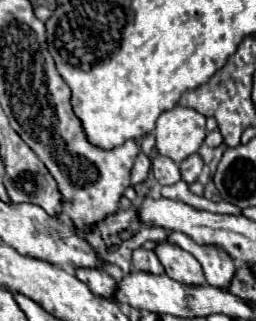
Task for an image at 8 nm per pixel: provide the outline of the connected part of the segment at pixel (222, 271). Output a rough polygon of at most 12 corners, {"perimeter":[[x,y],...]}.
{"perimeter":[[188,234],[166,240],[202,264],[208,284],[226,288],[236,272],[220,246],[196,244]]}

